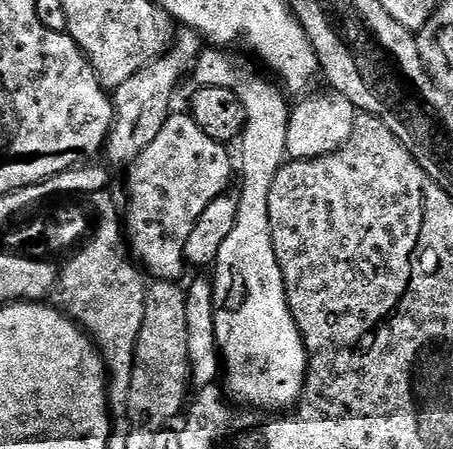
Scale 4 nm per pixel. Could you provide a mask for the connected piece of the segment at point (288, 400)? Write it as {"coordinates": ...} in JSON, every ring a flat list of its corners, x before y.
{"coordinates":[[204,50,194,62,193,76,197,87,215,84,232,90,240,98,246,115,240,137,242,189,236,192,236,226,224,238,224,246,220,246,218,259,212,265,214,333,224,365,225,387,228,392,230,387,229,395,235,401,251,409,290,410,302,399,308,357,290,313,284,276,272,242,268,194,272,194,272,182,276,182,276,174,288,160,286,147,292,104,286,101,287,93,269,75,261,76,248,61,233,56,230,50]]}

